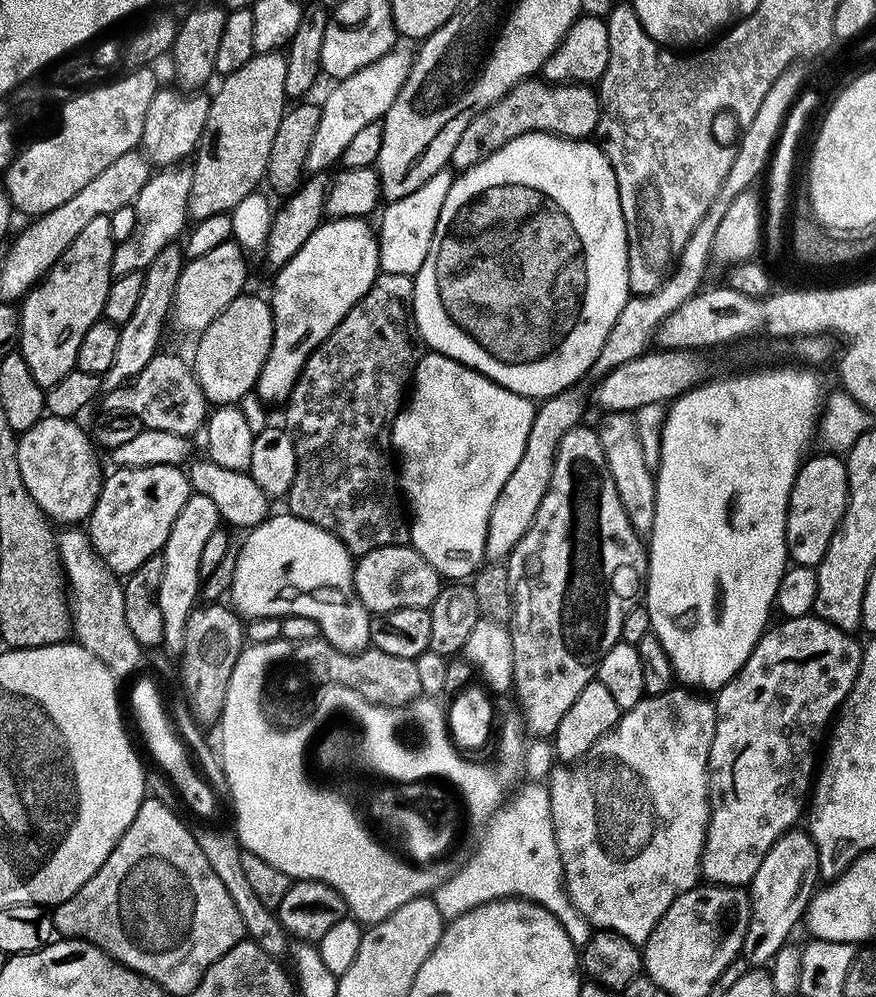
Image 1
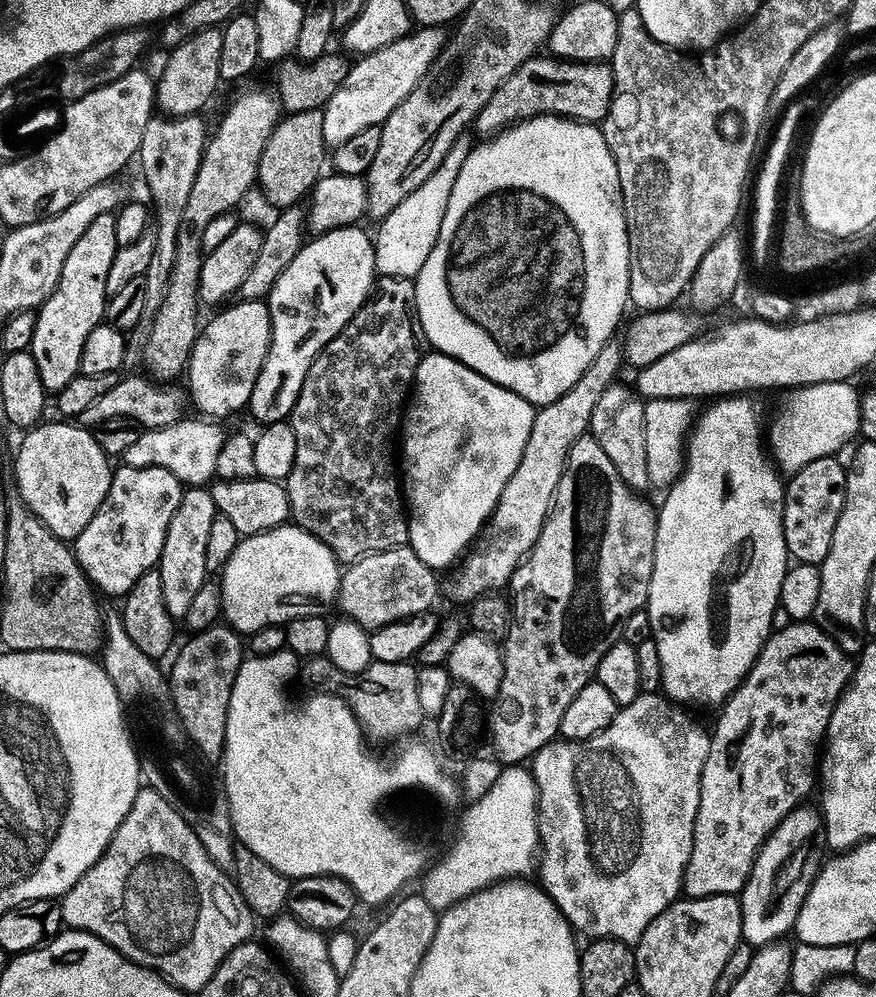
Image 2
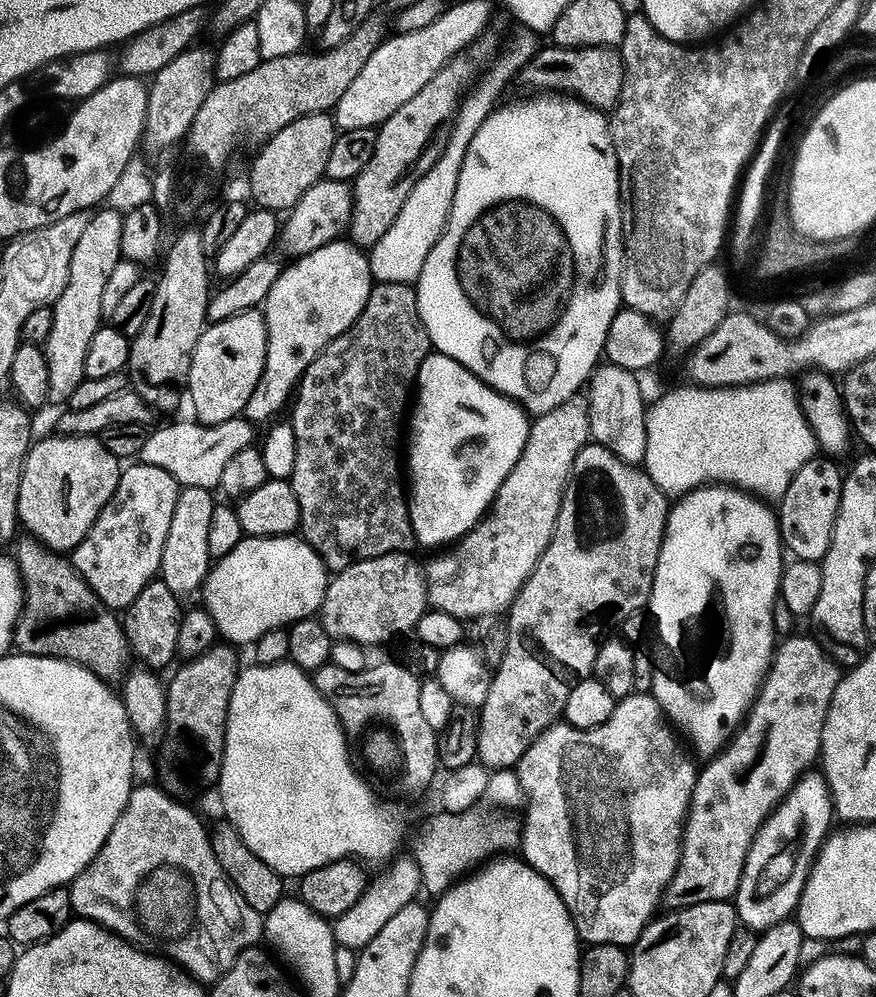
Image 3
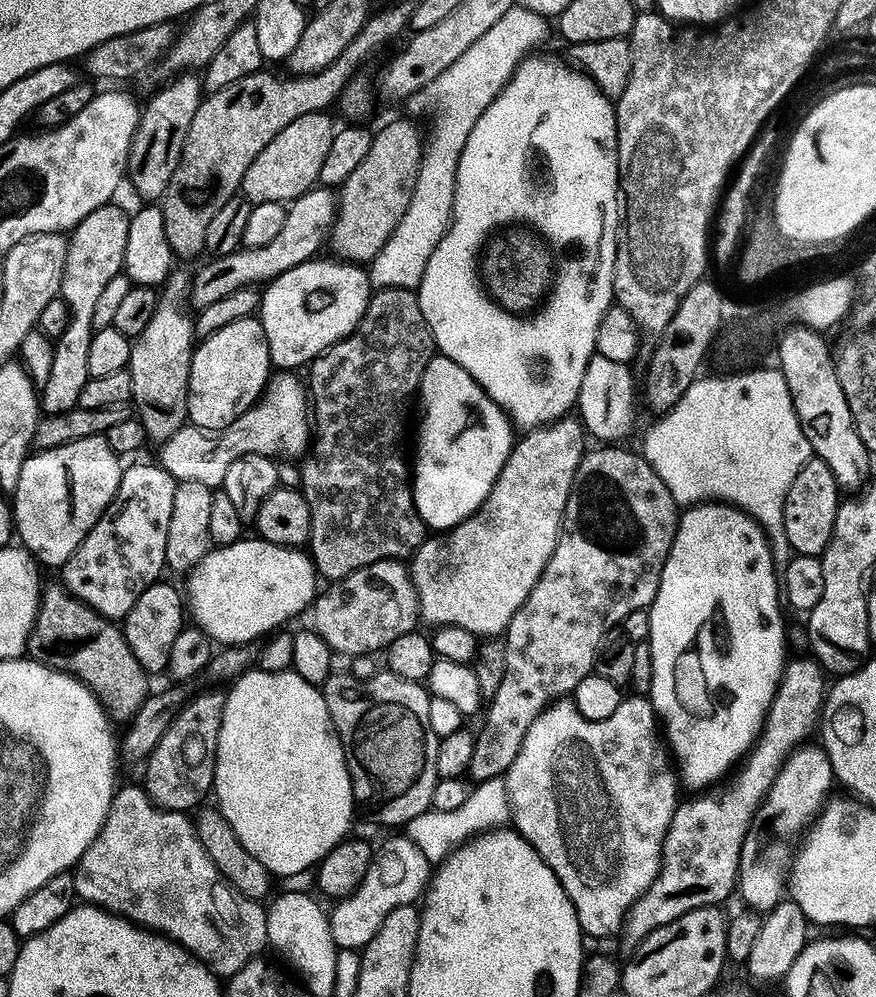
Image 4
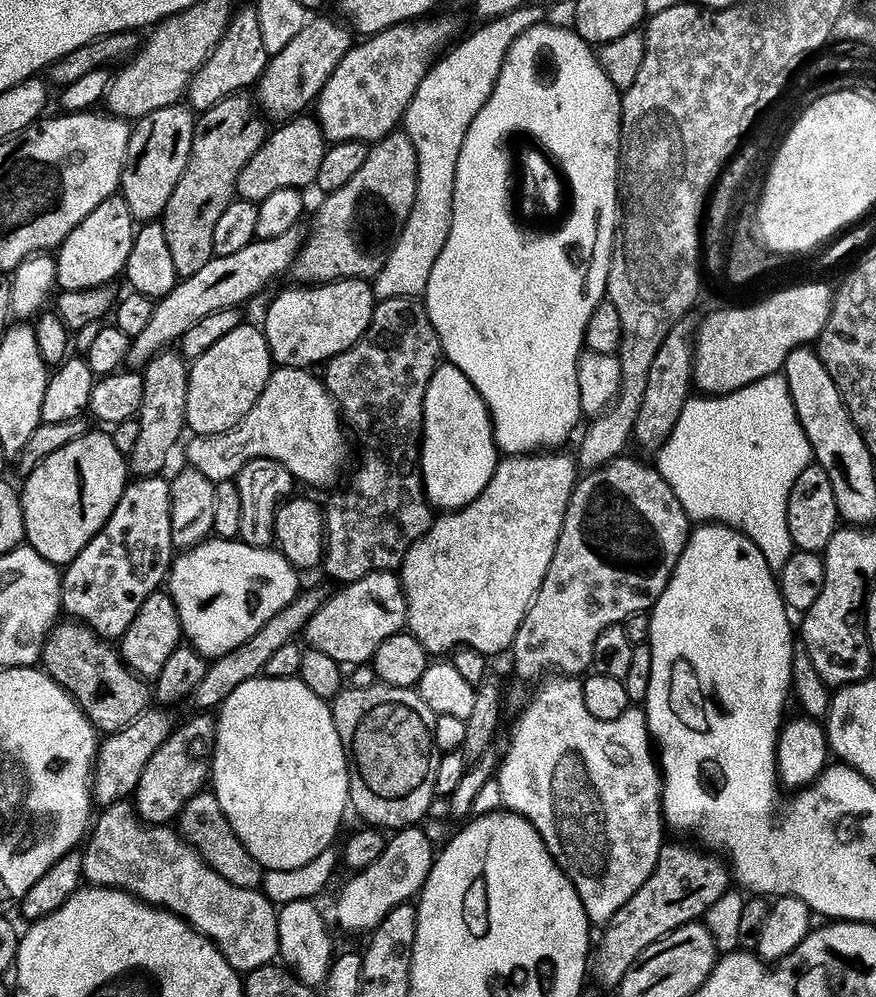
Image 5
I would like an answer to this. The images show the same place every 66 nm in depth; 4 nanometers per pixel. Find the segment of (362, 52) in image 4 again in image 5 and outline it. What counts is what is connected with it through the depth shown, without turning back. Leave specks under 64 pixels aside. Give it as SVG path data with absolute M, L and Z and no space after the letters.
M244 90L214 102L214 106L210 106L196 116L196 129L186 162L186 170L182 170L182 178L178 178L178 186L174 186L174 194L170 194L170 202L166 202L164 212L158 221L166 234L166 247L170 249L170 259L174 262L177 277L183 278L194 274L197 270L202 270L206 262L212 260L214 226L218 223L222 210L226 210L226 206L230 206L230 202L236 196L236 182L238 174L242 172L242 166L250 162L250 158L258 150L258 146L262 146L269 131L269 125L262 119L253 97Z

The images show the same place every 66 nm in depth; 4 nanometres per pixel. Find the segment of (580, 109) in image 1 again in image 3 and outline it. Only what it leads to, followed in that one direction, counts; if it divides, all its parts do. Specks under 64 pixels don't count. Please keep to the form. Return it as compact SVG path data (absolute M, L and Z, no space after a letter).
M541 47L536 55L520 69L519 79L533 84L536 90L555 90L560 94L571 94L597 110L616 107L622 94L624 81L624 59L615 47L606 48L562 48Z

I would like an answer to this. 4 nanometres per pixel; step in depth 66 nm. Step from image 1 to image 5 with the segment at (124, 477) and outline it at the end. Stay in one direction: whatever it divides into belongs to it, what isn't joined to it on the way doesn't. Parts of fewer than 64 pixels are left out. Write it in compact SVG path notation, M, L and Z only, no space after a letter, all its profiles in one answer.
M160 474L129 479L122 490L122 498L114 506L110 518L82 546L80 553L63 569L60 577L60 606L71 619L95 630L105 640L115 641L134 622L138 606L150 593L157 591L165 583L168 570L174 559L174 549L170 538L170 496L167 479Z

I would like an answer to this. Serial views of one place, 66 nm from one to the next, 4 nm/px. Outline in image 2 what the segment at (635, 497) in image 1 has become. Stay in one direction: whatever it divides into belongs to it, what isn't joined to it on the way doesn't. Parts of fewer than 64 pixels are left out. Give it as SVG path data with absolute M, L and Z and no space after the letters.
M619 382L608 385L594 406L590 435L606 450L606 458L614 462L618 474L633 490L649 487L646 470L646 426L644 425L645 401L631 387Z

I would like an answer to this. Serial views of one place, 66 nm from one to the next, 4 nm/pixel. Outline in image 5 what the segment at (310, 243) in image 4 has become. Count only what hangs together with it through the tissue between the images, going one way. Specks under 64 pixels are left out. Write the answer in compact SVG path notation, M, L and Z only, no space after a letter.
M294 227L286 230L286 234L278 234L274 238L251 240L235 254L213 256L210 262L206 262L206 266L202 266L202 270L183 277L173 286L170 294L159 297L153 303L150 322L143 328L142 334L131 337L127 363L133 369L143 369L150 358L154 358L167 346L175 345L180 336L186 334L186 330L190 330L194 322L206 318L206 314L244 306L251 296L256 295L296 259L296 253L302 243L300 231L299 227Z

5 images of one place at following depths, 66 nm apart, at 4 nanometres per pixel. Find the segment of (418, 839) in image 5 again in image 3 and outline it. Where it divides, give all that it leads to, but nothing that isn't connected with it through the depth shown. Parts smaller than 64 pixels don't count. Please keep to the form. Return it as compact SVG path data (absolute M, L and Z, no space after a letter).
M401 855L395 857L385 868L384 874L374 876L365 888L361 898L332 922L333 936L337 945L342 948L351 948L359 950L364 948L374 935L378 934L378 930L382 930L386 926L386 922L390 922L403 906L413 903L417 899L417 892L421 891L421 870L413 857Z

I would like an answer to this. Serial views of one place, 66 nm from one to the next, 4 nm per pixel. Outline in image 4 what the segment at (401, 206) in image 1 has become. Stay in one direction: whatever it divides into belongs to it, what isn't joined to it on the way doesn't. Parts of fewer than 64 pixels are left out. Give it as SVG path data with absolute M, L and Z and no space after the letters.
M514 6L470 46L460 57L455 59L438 78L434 78L420 92L410 98L410 104L416 112L429 112L432 115L432 129L426 132L424 153L420 159L418 178L410 194L410 206L402 214L402 222L394 226L394 234L378 250L378 254L367 265L368 279L373 289L411 288L419 289L430 262L430 254L442 242L452 223L452 207L456 193L456 175L462 150L474 130L474 122L482 118L486 106L498 98L498 94L510 82L516 67L548 36L549 17L534 10Z

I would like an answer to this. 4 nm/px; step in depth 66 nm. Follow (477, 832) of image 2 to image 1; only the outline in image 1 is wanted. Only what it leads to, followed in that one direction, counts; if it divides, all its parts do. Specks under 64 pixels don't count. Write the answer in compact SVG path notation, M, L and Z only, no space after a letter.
M528 782L516 788L514 795L506 799L503 807L493 813L482 828L484 837L481 838L476 853L449 880L445 879L436 889L434 899L438 906L438 914L442 914L445 921L451 922L457 916L466 914L471 908L489 904L491 900L509 898L531 900L532 903L540 904L546 911L561 918L573 915L574 909L568 902L568 893L564 891L564 867L554 838L554 822L550 814L548 790L543 783L532 783Z

